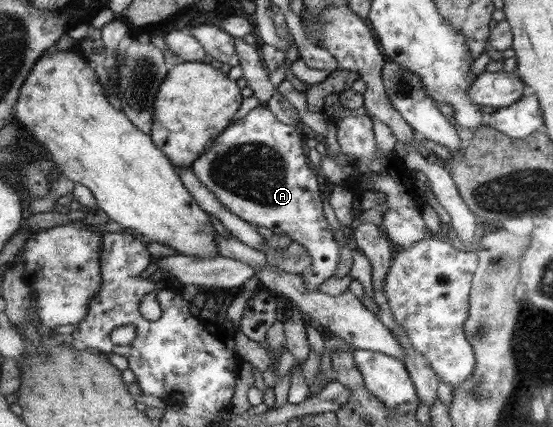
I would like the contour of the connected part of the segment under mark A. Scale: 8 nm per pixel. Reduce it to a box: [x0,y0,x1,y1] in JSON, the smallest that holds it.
[190,105,342,291]

